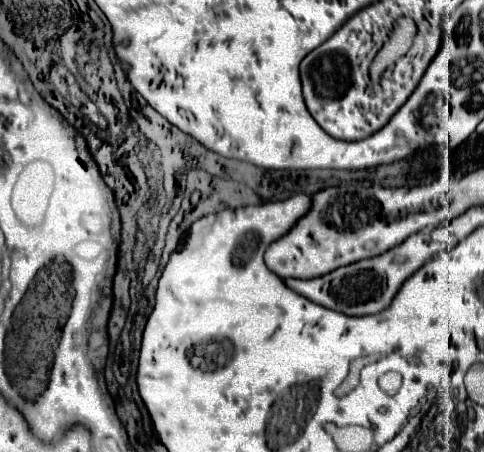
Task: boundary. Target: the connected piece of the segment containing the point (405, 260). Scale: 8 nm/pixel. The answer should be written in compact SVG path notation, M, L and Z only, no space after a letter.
M438 226L432 228L424 228L416 234L412 234L408 240L404 240L402 244L390 248L384 254L366 258L366 260L358 260L354 264L336 268L320 278L310 278L310 280L298 280L298 278L288 278L284 280L288 288L292 288L294 292L306 296L308 300L342 312L346 316L370 316L370 314L378 314L382 310L386 310L390 306L390 302L394 300L394 296L398 294L400 286L420 268L424 266L432 256L436 256L442 250L448 250L446 244L432 240L432 232Z

